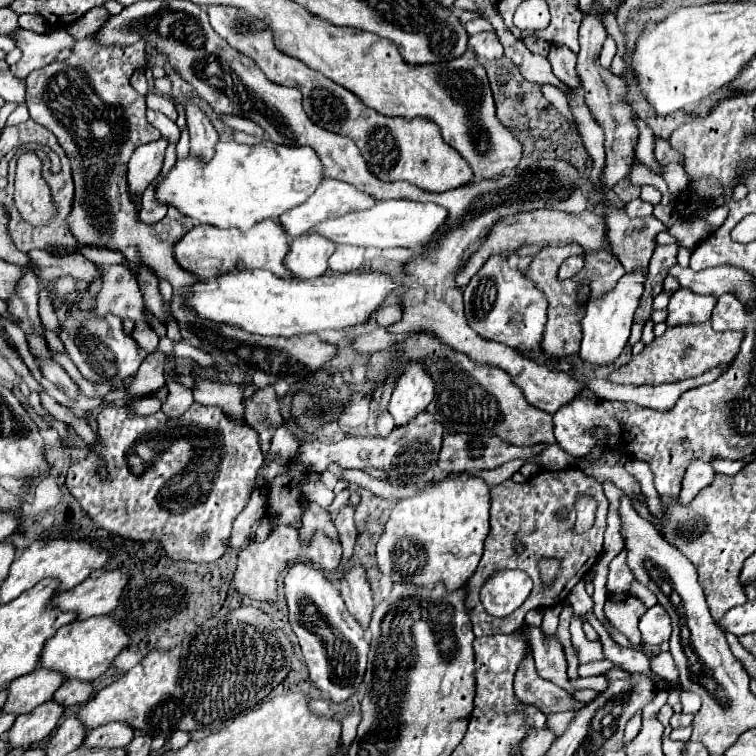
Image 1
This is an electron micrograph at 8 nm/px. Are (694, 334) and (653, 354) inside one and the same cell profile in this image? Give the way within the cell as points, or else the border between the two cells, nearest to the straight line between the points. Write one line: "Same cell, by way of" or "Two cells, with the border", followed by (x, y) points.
Same cell, by way of (653, 353)

